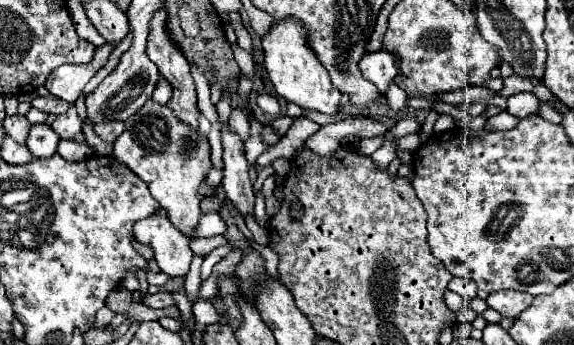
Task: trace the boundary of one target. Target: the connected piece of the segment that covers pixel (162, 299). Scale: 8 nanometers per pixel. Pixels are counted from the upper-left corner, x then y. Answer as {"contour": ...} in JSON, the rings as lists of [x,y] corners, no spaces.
{"contour":[[[161,291],[161,293],[155,293],[155,295],[149,295],[149,293],[147,293],[147,295],[143,297],[143,305],[147,305],[147,307],[155,307],[155,309],[161,309],[161,307],[175,305],[175,301],[173,301],[171,293]]]}

